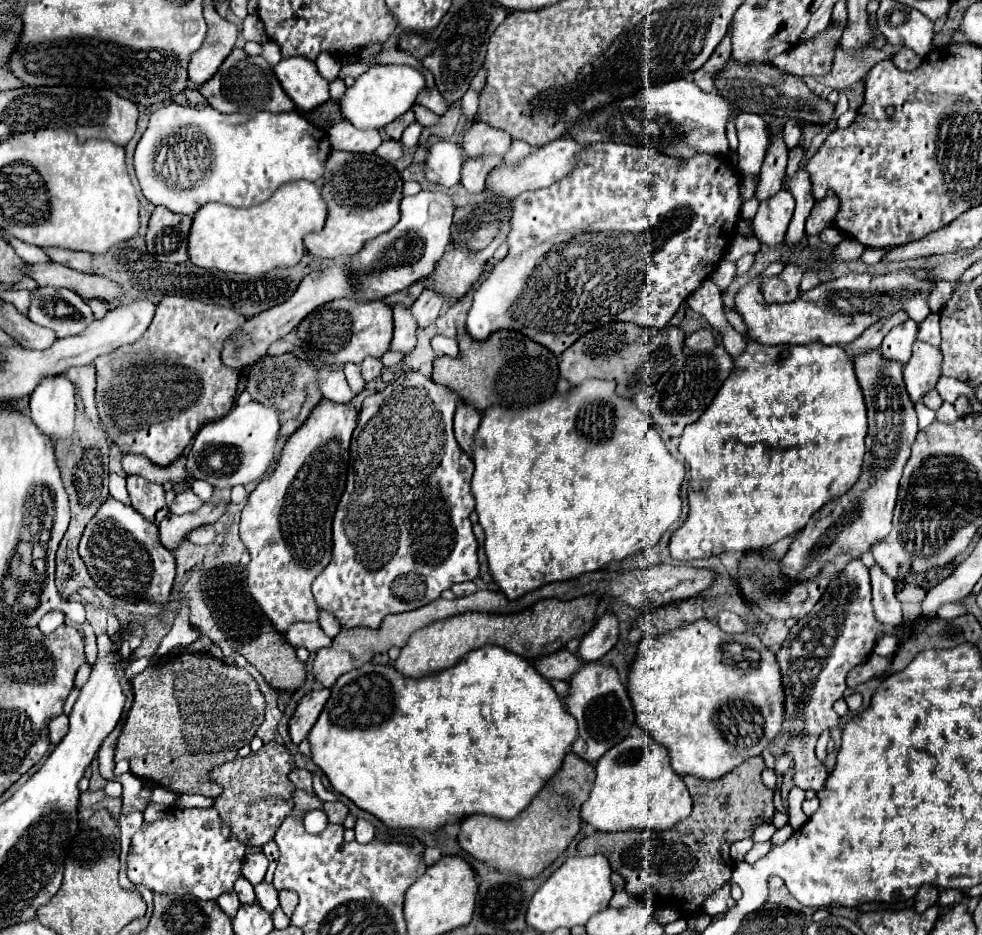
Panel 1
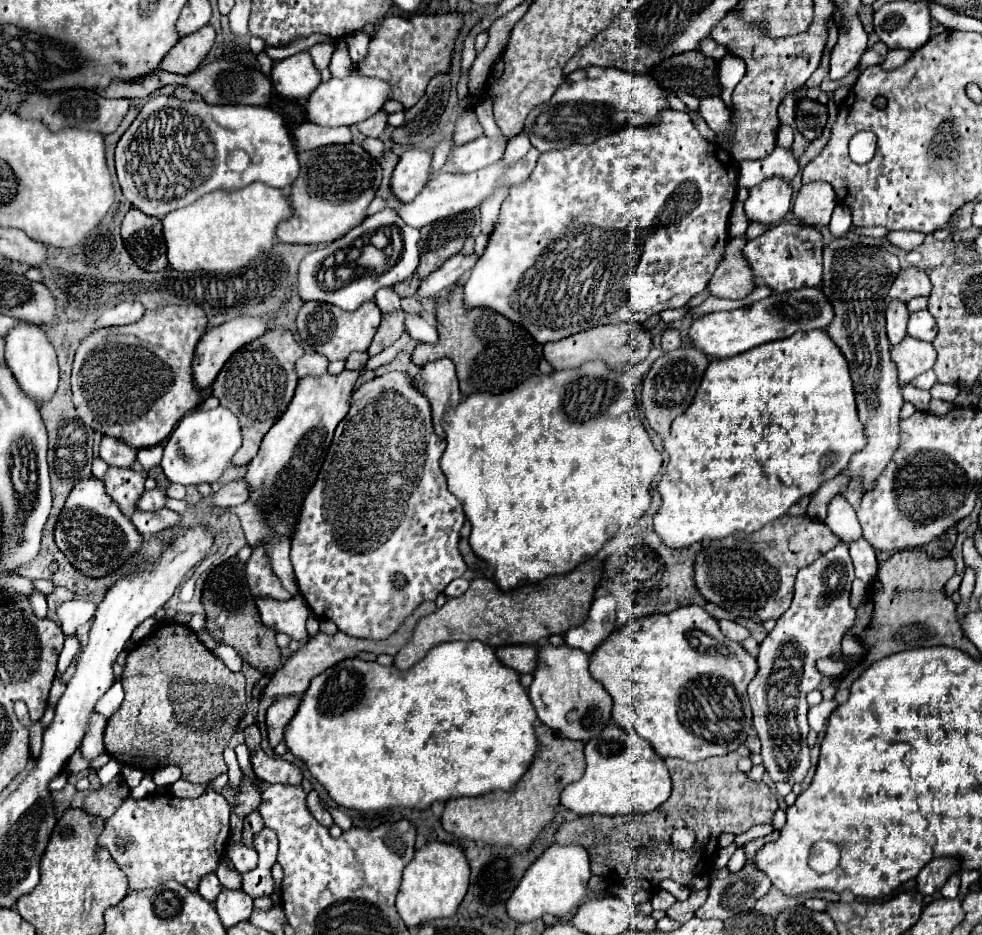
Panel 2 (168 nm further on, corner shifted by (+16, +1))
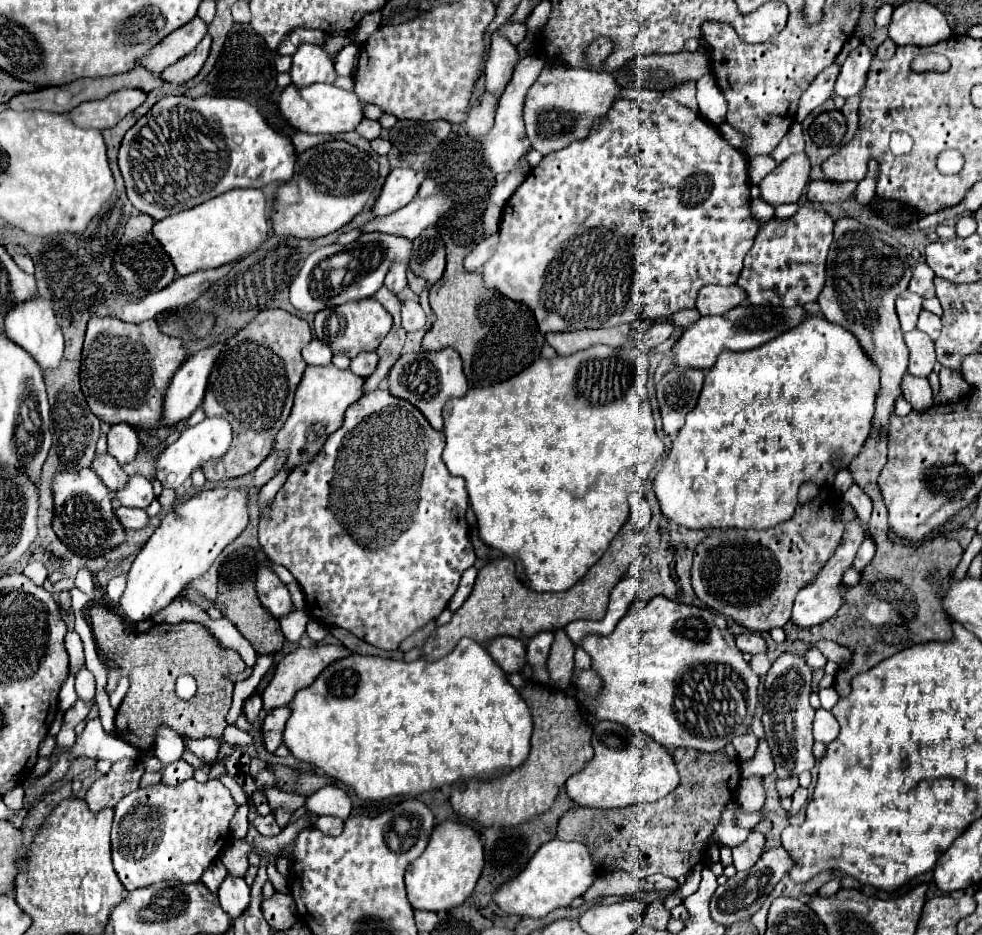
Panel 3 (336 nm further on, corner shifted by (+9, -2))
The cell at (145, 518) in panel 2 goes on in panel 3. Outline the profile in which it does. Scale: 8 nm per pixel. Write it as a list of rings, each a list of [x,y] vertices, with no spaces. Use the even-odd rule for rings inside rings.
[[[117,505],[115,513],[119,515],[119,521],[123,523],[123,527],[127,527],[127,529],[143,529],[151,521],[151,517],[145,509],[129,509],[129,507]]]

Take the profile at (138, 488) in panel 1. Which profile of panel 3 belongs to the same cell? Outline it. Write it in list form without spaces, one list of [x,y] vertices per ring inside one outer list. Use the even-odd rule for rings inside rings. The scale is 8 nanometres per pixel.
[[[97,455],[93,461],[93,469],[109,491],[121,491],[129,481],[129,475],[121,469],[121,465],[111,455]]]

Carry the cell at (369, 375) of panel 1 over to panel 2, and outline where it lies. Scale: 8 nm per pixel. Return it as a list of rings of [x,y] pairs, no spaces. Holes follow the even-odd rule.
[[[352,352],[346,358],[346,370],[364,370],[368,358],[370,358],[368,352]]]

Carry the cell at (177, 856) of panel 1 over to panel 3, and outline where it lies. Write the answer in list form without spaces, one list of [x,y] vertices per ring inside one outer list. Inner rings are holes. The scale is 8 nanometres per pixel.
[[[187,779],[177,787],[163,783],[137,789],[115,807],[111,847],[113,867],[127,891],[149,887],[161,881],[197,883],[201,875],[231,843],[229,823],[237,811],[229,789],[213,779],[197,783]]]

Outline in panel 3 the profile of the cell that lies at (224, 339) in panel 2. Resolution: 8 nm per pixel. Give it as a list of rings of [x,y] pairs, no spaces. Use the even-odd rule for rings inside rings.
[[[221,341],[201,349],[199,353],[191,355],[175,373],[163,405],[163,409],[167,407],[167,413],[163,415],[167,425],[175,425],[187,419],[203,403],[211,369],[215,367],[215,361],[219,359],[219,353],[225,345],[227,341]]]

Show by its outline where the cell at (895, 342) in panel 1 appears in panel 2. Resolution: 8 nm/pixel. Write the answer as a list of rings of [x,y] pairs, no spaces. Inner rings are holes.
[[[892,300],[886,308],[886,332],[892,346],[896,346],[906,336],[906,322],[908,322],[908,308],[900,304],[900,300]]]

